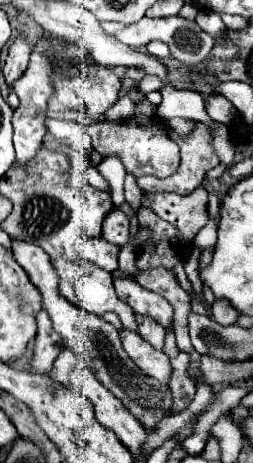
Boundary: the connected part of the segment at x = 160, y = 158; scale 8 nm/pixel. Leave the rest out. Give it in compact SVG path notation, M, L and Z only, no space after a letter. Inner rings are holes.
M157 117L149 119L129 119L123 123L95 123L87 127L89 137L93 139L93 147L97 153L107 157L109 153L117 153L127 169L127 173L133 173L135 177L141 175L153 175L159 179L165 179L173 175L179 167L179 147L173 139L169 139L161 127L157 127Z

